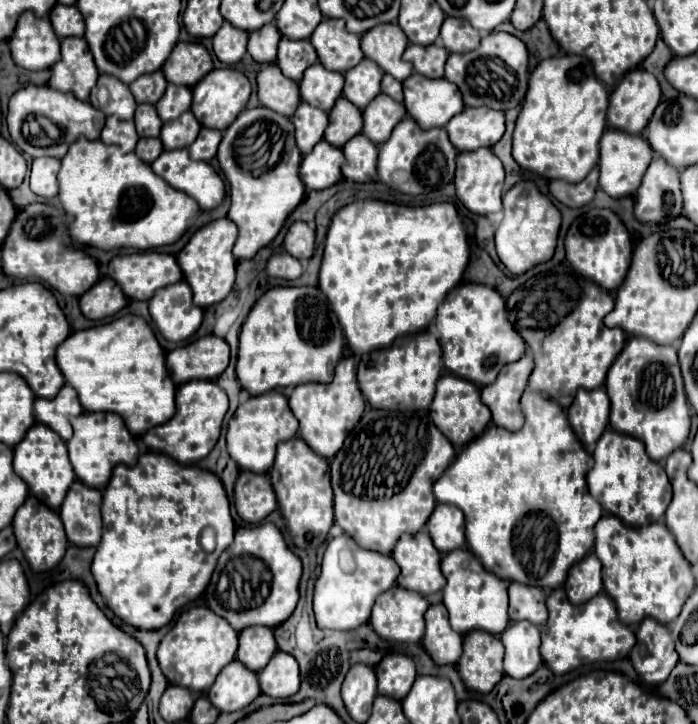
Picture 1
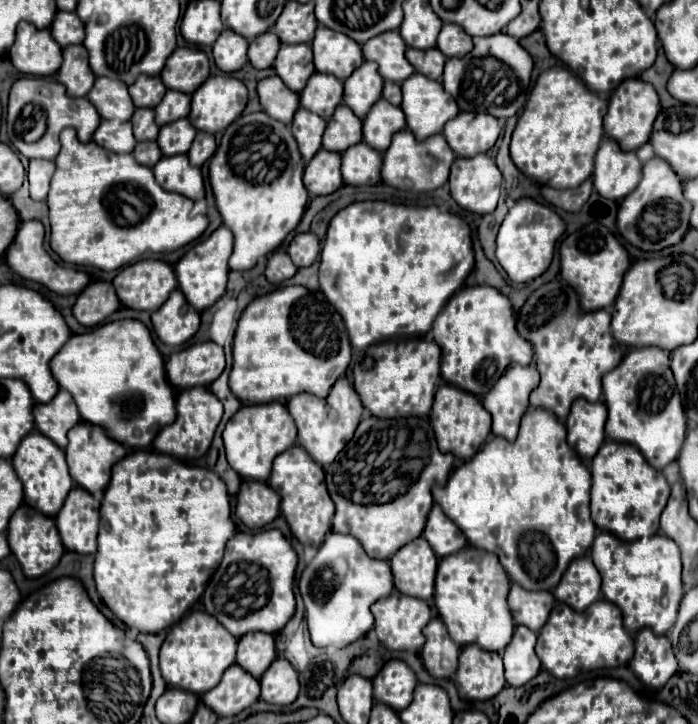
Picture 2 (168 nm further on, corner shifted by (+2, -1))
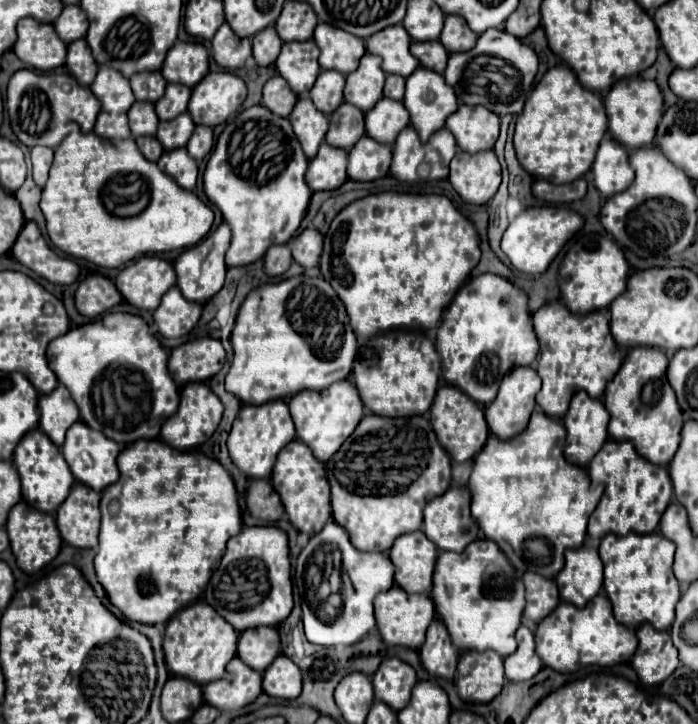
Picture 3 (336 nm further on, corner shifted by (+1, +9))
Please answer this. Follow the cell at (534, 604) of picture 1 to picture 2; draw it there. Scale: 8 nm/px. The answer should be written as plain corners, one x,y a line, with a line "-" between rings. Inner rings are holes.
512,584
508,604
516,624
540,632
548,620
550,608
554,606
554,596
550,592
526,592
522,586

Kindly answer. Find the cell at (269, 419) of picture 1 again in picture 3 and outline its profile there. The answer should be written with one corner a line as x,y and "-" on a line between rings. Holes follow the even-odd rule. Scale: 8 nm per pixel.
271,400
259,406
253,406
253,404
243,406
243,410
239,412
239,418
235,418
233,422
227,446
229,446
229,456
233,464
245,476
269,478
277,452
293,438
295,438
295,426
293,426
287,404
283,400

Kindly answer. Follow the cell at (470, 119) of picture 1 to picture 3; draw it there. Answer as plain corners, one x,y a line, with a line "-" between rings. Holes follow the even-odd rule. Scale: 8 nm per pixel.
461,104
445,122
445,128
457,140
457,146
469,154
489,150
499,136
499,116
485,106

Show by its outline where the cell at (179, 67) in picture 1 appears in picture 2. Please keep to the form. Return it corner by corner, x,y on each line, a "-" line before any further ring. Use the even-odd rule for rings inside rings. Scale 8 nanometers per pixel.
176,48
160,74
170,90
192,94
208,78
208,56
198,48

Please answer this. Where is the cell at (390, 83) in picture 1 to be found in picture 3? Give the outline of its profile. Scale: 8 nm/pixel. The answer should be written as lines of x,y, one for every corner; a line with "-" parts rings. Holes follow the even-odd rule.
387,74
387,80
385,80
385,96
387,98
401,100
403,98
403,90
405,90
405,78
403,76
397,76
397,74

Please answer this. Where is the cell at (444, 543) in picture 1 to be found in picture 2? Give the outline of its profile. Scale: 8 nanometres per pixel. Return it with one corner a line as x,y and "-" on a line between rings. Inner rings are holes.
434,504
434,508
428,514
424,538
434,548
438,558
450,556
450,554
462,550
468,544
462,530
442,512
442,508
438,504

